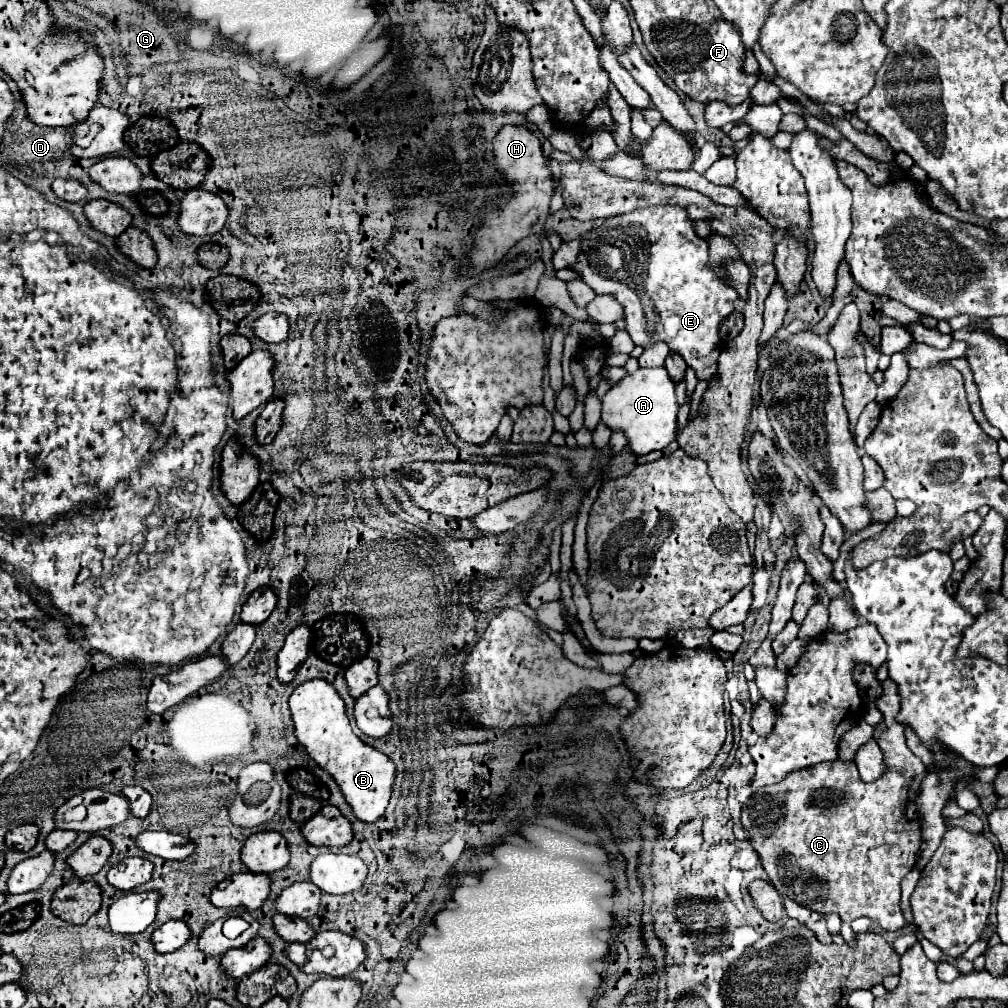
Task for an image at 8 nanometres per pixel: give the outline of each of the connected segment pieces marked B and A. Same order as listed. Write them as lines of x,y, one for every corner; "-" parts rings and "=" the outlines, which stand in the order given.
314,679
298,685
290,695
290,713
294,723
294,733
298,743
304,747
308,757
322,767
338,783
344,793
346,803
352,807
354,815
364,823
374,823
384,815
384,809
392,795
392,783
396,777
396,767
390,757
376,751
374,747
362,743
346,717
344,701
338,697
334,687
324,679
=
664,367
638,369
632,375
624,375
602,399
602,423
610,431
622,431
628,439
630,453
638,457
660,451
676,439
676,413
678,403
674,397
674,383

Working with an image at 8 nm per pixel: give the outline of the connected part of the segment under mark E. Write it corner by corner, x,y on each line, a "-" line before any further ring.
668,205
644,207
640,211
616,215
608,221
598,221
594,229
580,239
582,257
578,255
570,269
576,271
580,281
590,285
596,295
612,295
622,305
626,331
634,345
648,349
650,345
664,341
670,347
670,353
678,353
686,365
694,369
698,379
710,383
712,379
718,379
718,355
722,347
722,339
718,335
720,323
734,313
738,293
720,281
708,267
708,243
700,239
692,227
694,225
688,221
682,207

